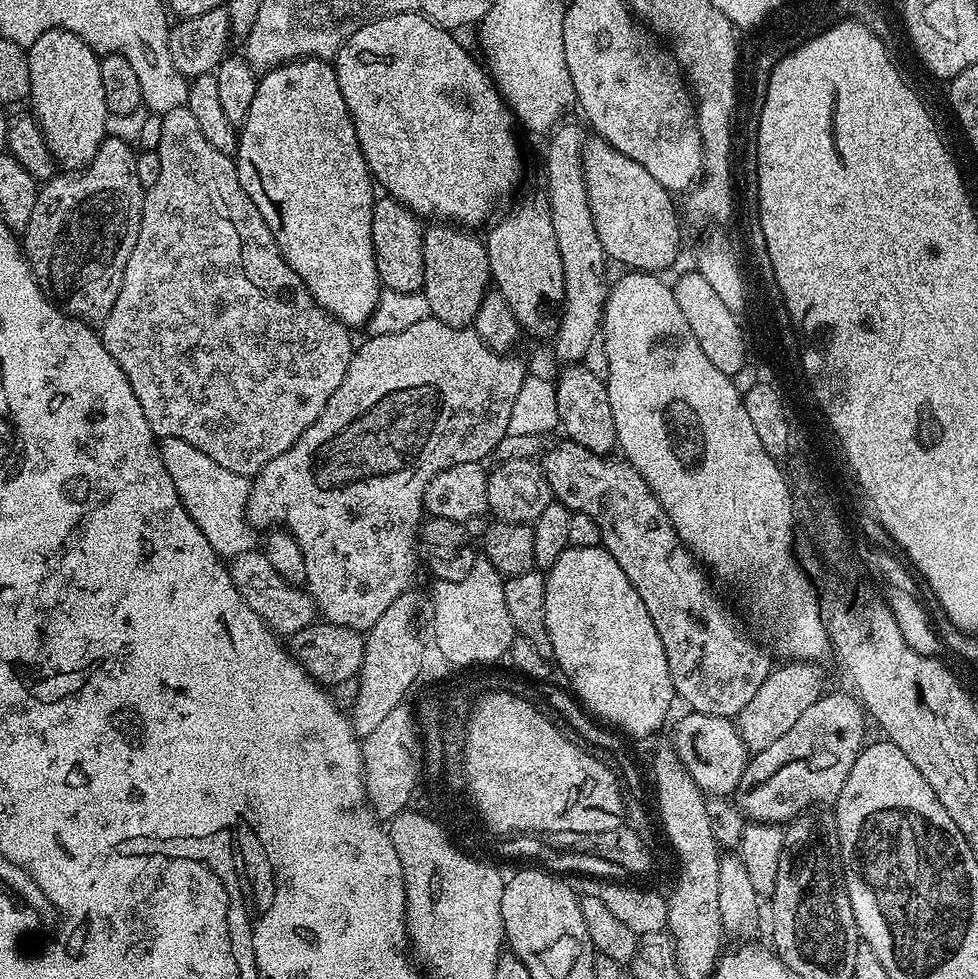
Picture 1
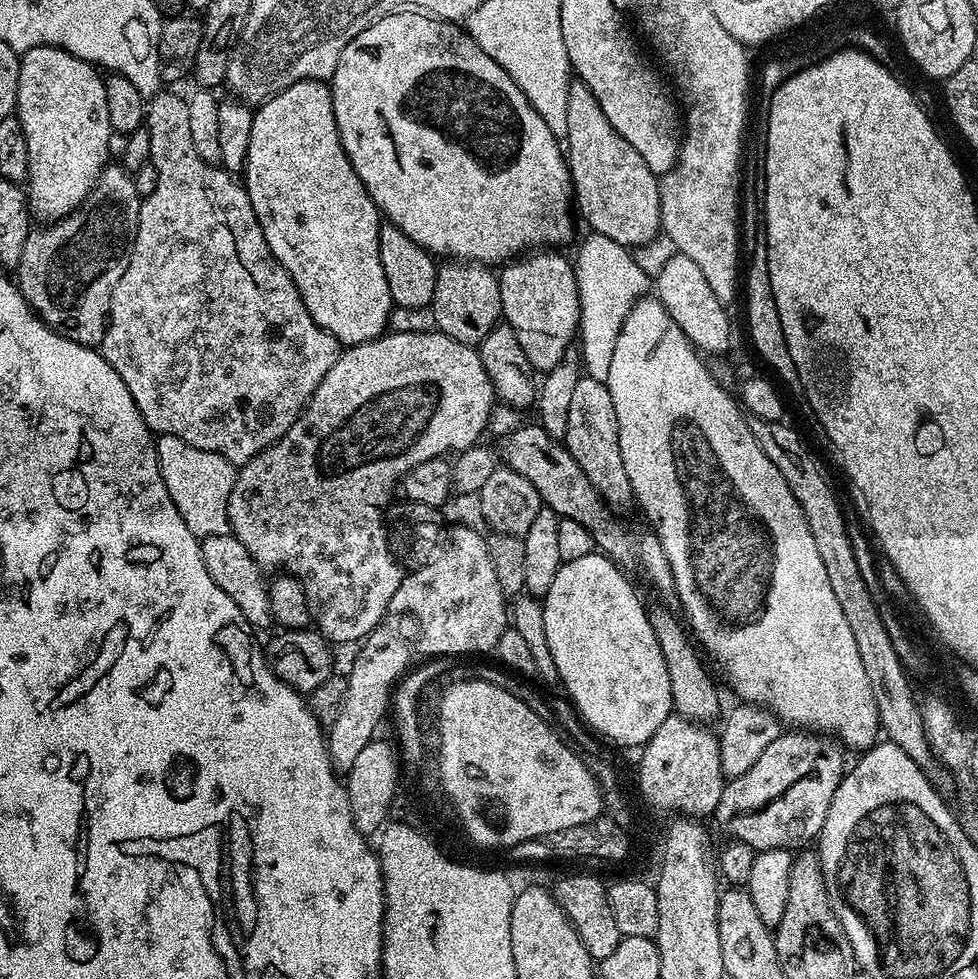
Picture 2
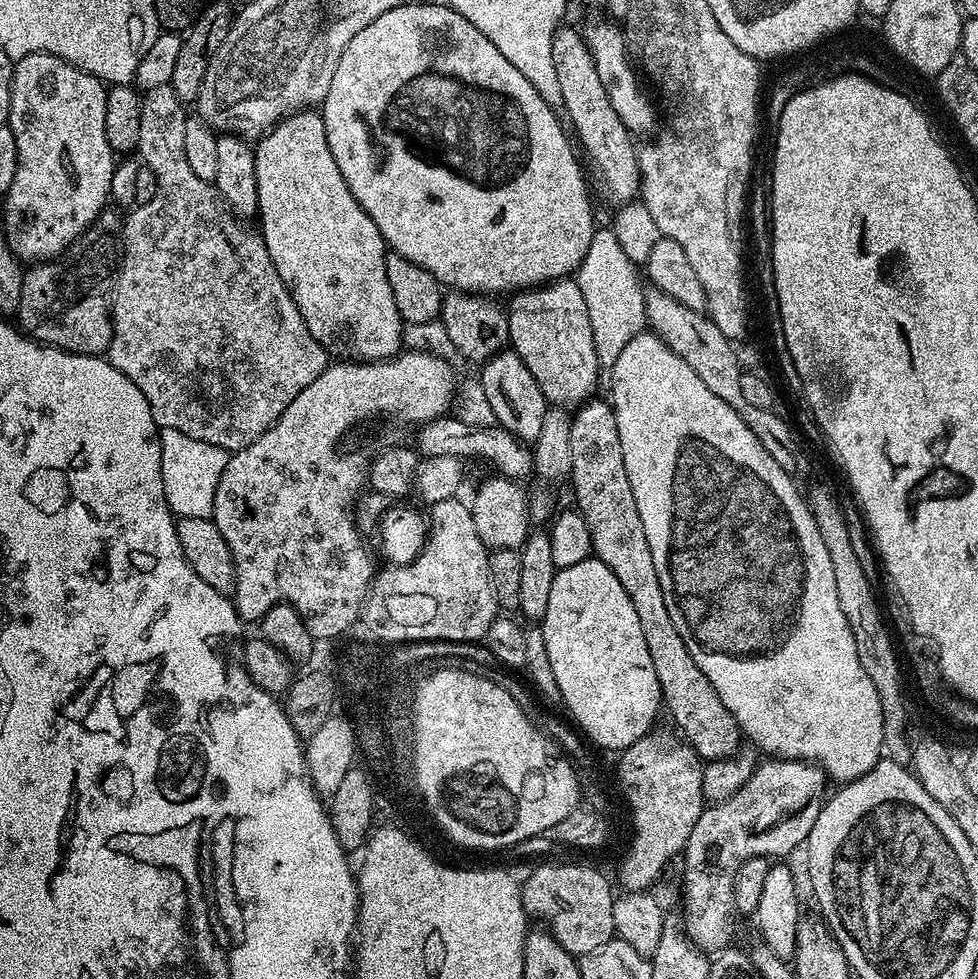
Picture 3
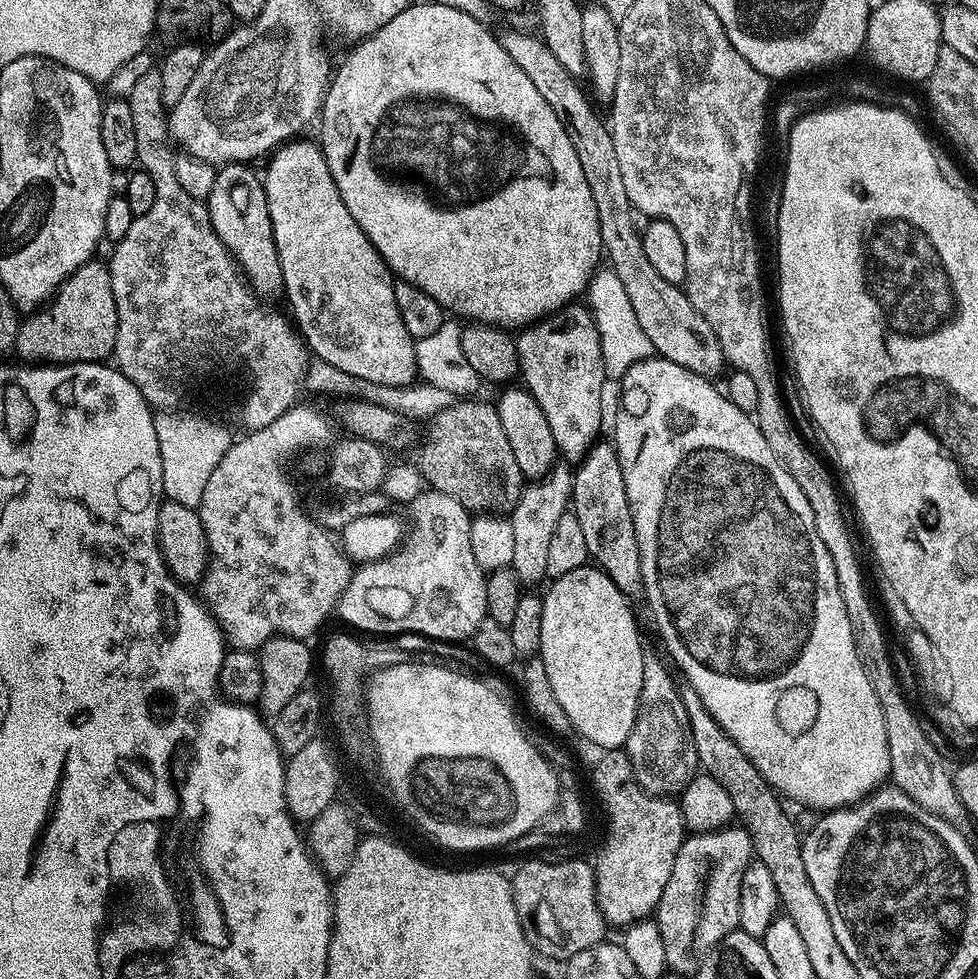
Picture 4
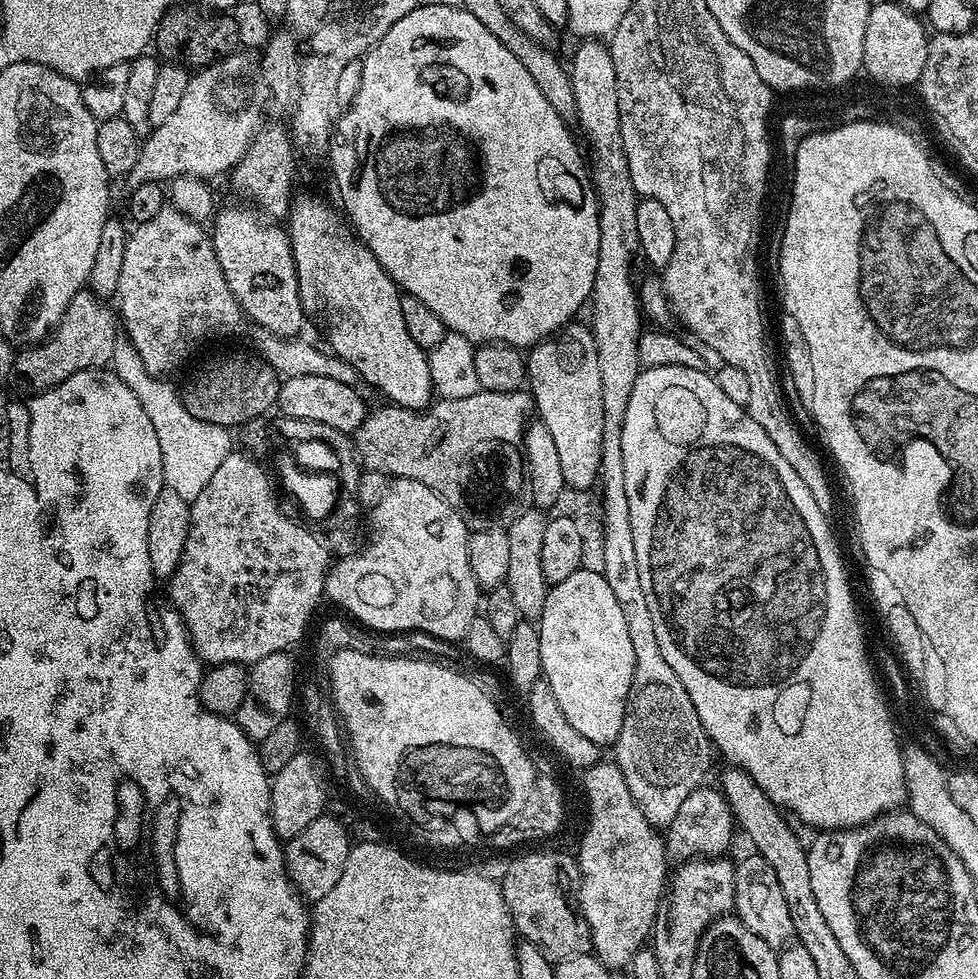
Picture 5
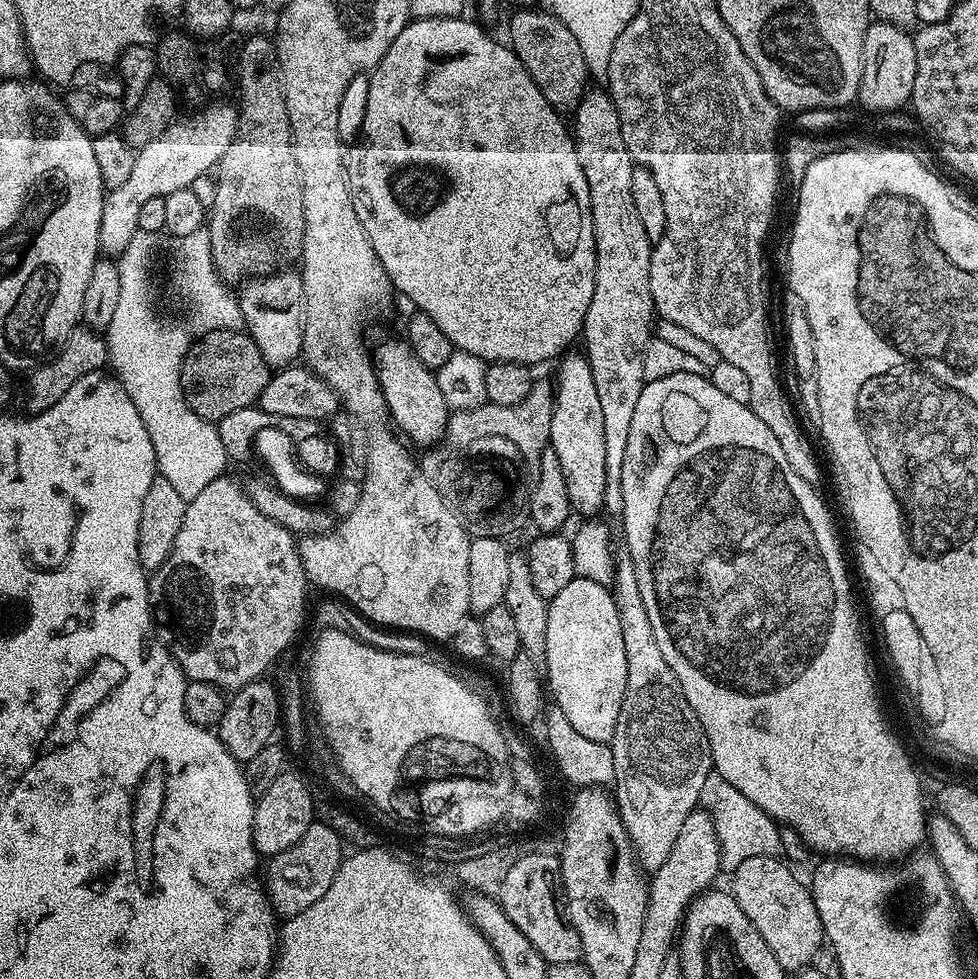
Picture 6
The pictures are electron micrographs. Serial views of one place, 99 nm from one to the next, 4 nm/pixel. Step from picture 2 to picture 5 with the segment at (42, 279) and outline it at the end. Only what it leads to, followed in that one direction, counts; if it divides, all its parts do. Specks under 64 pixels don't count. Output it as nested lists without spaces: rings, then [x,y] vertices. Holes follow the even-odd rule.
[[[82,290],[70,298],[66,314],[43,342],[24,346],[15,353],[14,368],[24,380],[33,384],[33,389],[47,390],[66,382],[79,372],[104,370],[112,363],[118,343],[118,316],[107,308],[108,304],[94,292]]]

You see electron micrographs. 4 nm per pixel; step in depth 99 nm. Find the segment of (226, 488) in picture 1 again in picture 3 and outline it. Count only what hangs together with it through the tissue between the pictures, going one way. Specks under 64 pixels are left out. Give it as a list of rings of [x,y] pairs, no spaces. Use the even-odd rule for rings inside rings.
[[[166,428],[160,432],[160,461],[162,462],[162,486],[168,509],[177,518],[209,518],[214,510],[214,494],[218,490],[218,478],[226,470],[230,453],[222,446],[210,446],[210,442],[198,442],[182,434],[182,430]]]

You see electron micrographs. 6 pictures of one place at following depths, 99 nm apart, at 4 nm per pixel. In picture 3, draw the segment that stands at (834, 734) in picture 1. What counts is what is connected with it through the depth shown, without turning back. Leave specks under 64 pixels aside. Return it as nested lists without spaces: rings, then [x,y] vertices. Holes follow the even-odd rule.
[[[768,758],[757,763],[746,786],[742,786],[742,790],[738,790],[734,798],[726,798],[705,807],[698,822],[694,822],[694,830],[690,830],[690,838],[682,853],[682,861],[684,860],[682,931],[701,952],[715,954],[724,951],[733,943],[732,931],[736,928],[738,913],[732,887],[738,866],[742,866],[744,860],[755,856],[788,858],[784,856],[790,855],[799,844],[801,847],[807,841],[826,799],[824,780],[826,781],[826,773],[819,763]]]

